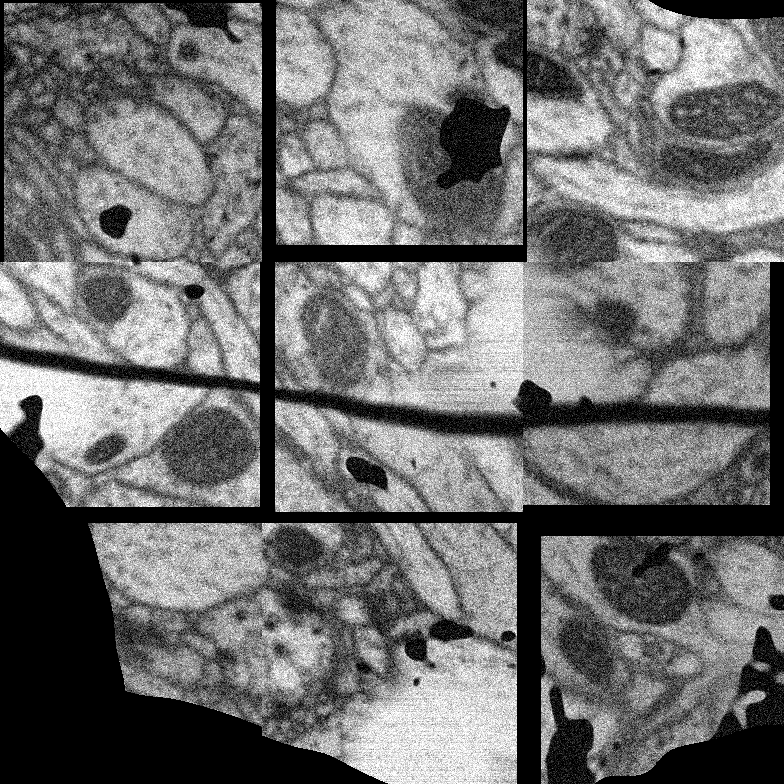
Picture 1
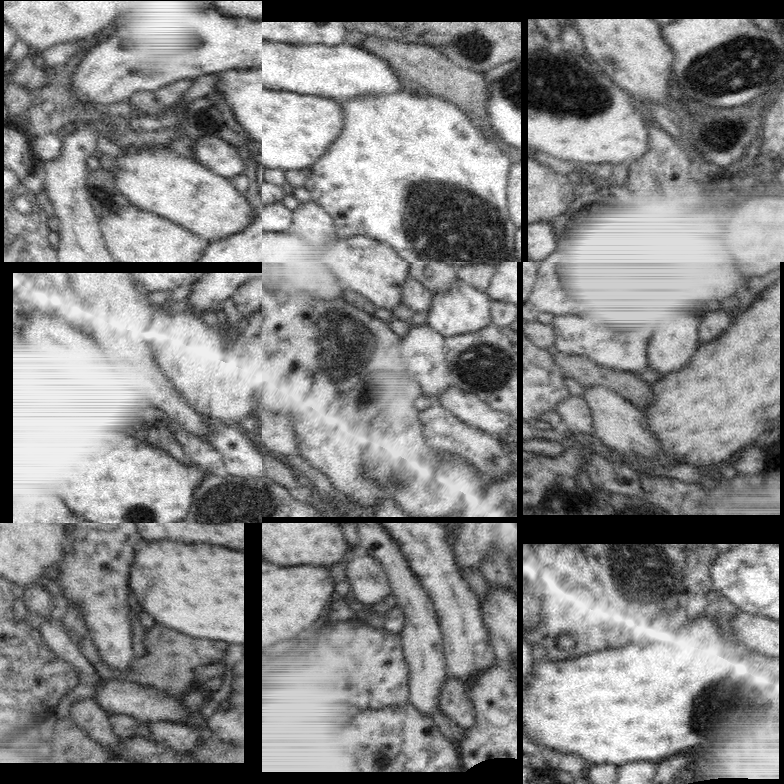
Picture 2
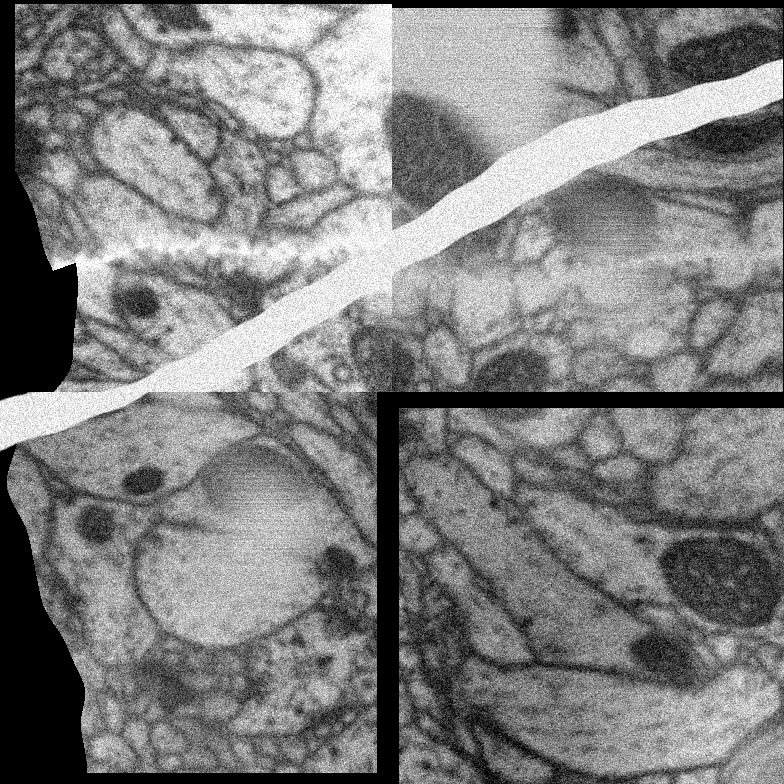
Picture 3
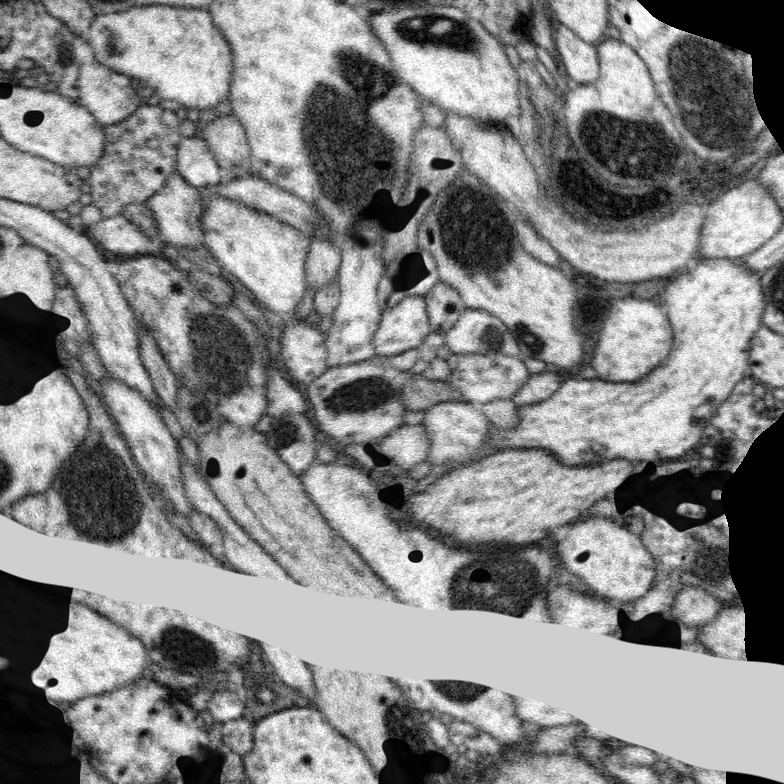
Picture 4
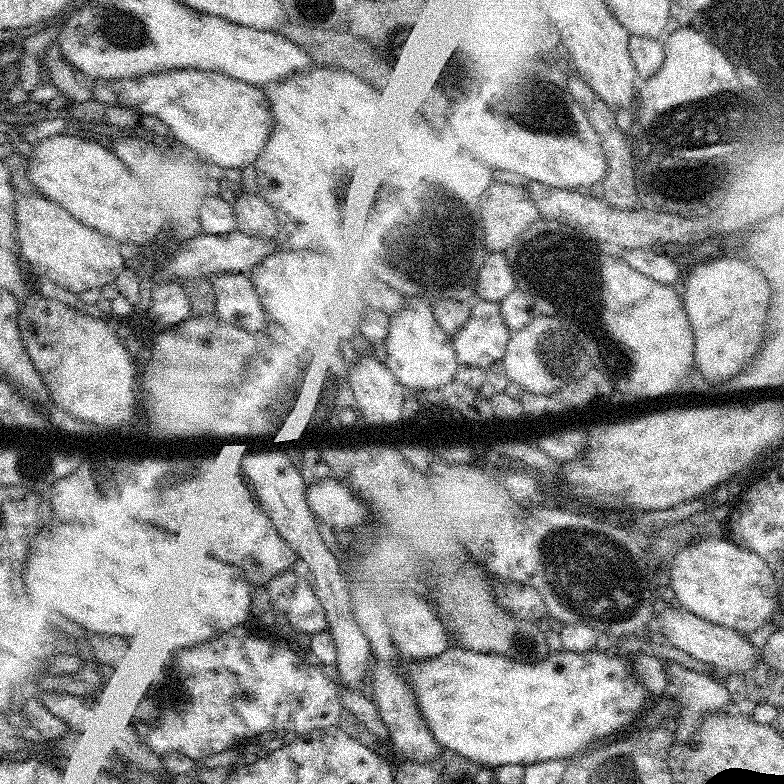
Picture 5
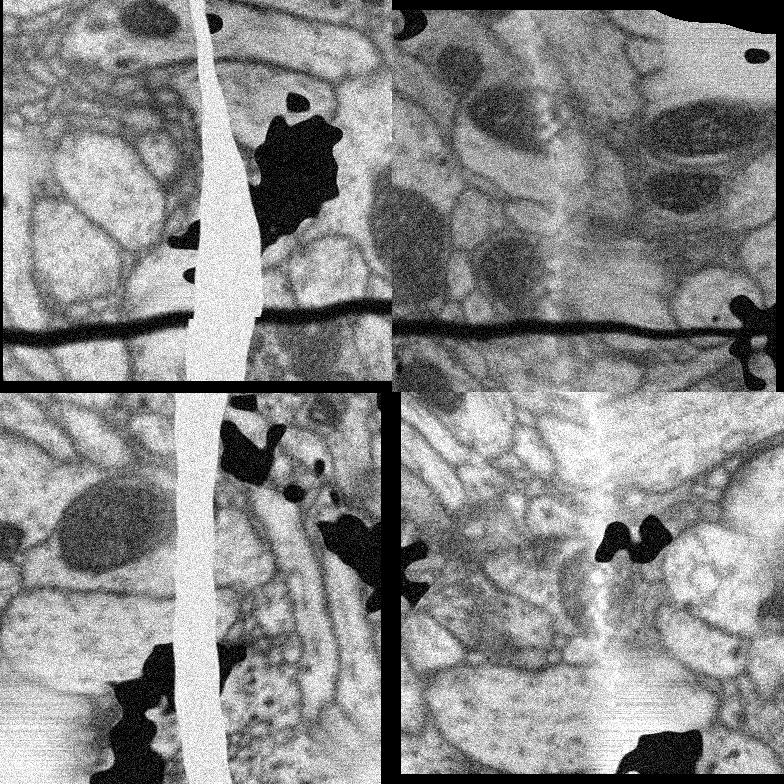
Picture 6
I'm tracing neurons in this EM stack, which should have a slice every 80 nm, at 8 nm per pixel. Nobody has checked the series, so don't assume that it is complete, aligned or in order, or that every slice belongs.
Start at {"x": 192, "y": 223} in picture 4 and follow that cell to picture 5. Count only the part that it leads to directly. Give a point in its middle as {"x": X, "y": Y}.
{"x": 237, "y": 300}

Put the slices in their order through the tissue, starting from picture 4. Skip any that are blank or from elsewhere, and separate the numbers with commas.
4, 1, 3, 5, 6, 2

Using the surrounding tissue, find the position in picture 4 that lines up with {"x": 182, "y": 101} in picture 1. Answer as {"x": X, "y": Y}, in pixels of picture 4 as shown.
{"x": 97, "y": 96}

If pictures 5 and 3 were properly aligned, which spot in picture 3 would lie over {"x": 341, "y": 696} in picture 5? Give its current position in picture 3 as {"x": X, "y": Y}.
{"x": 421, "y": 704}

